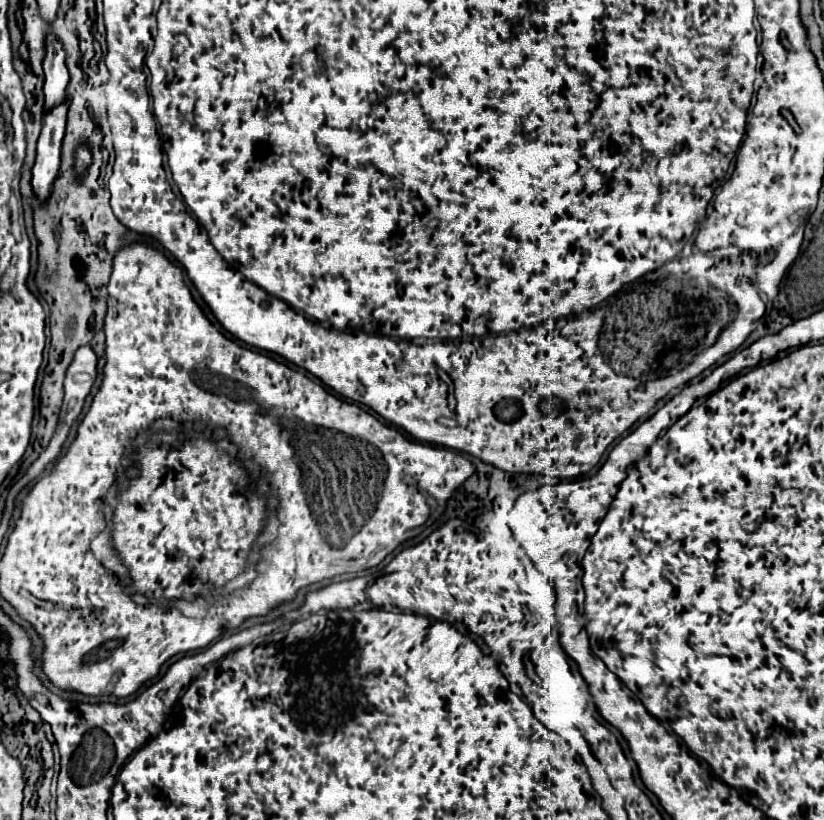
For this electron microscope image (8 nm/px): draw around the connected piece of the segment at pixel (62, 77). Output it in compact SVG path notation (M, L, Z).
M48 34L46 38L46 58L44 58L44 74L46 74L46 82L44 82L44 94L46 94L46 104L44 110L50 112L54 106L62 104L68 100L68 70L64 64L64 52L62 52L62 44L58 44L58 40L54 40L52 34Z

